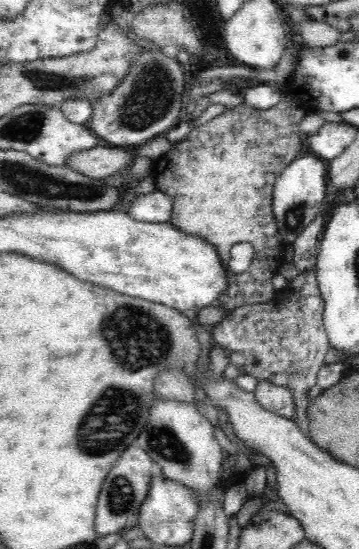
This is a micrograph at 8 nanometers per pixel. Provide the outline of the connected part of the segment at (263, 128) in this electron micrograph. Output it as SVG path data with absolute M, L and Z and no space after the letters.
M238 100L235 106L227 107L222 114L196 126L185 139L175 142L173 149L154 163L151 174L155 178L157 189L171 196L173 200L171 224L185 233L199 235L213 244L219 251L225 267L229 265L231 259L229 251L235 243L247 241L254 247L255 261L251 267L238 275L228 272L227 289L219 295L216 303L227 313L243 305L269 302L278 292L272 286L272 277L281 272L281 267L285 263L284 248L287 243L279 235L271 193L279 174L291 164L291 161L300 156L299 153L303 149L303 133L299 128L299 122L308 109L306 103L281 100L269 109L258 110L243 100Z

